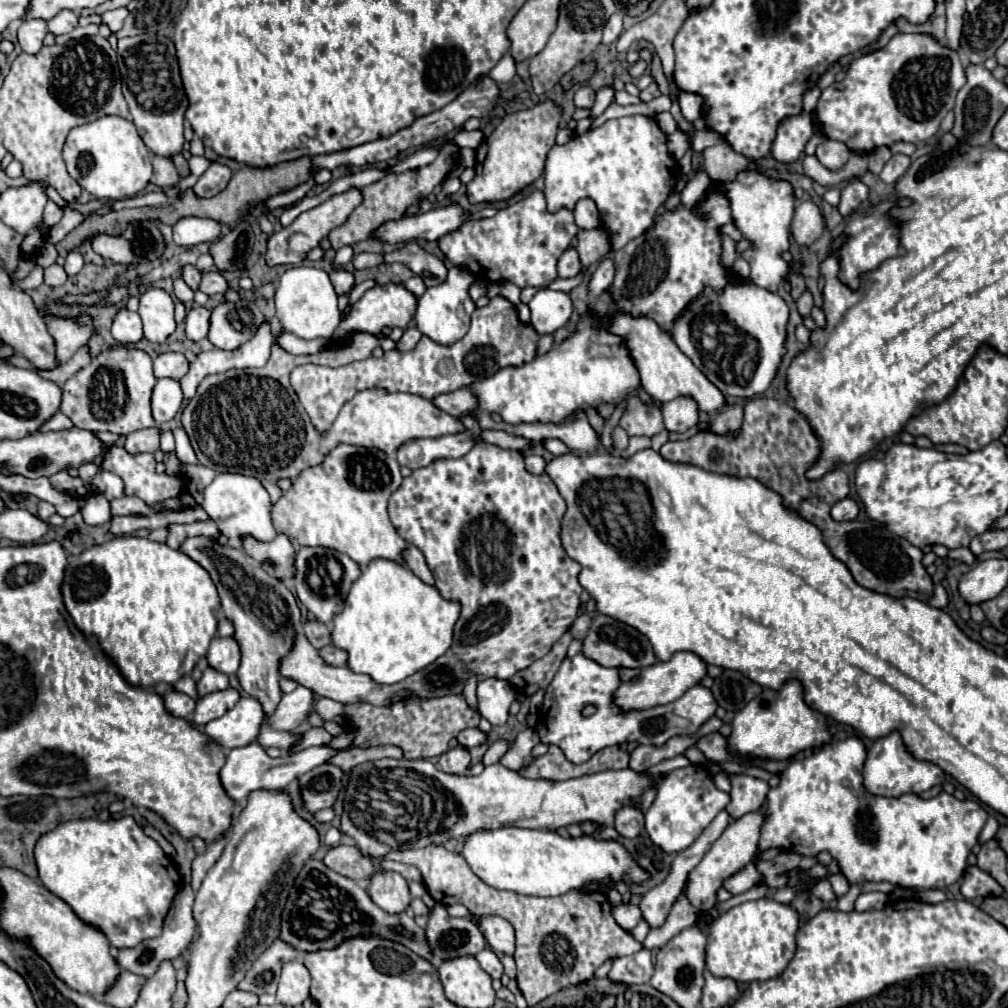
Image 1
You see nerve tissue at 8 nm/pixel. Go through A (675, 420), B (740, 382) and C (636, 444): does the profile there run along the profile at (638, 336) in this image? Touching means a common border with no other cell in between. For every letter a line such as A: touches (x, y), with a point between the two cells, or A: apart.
A: touches (685, 396)
B: touches (696, 366)
C: apart

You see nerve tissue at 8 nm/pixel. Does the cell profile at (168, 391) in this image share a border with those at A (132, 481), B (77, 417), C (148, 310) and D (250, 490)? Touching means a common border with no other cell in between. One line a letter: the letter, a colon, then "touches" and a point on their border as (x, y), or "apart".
A: apart
B: touches (151, 405)
C: apart
D: apart

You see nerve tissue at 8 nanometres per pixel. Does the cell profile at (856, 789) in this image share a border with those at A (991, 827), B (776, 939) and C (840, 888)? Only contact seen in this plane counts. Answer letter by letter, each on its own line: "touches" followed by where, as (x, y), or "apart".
A: touches (982, 827)
B: apart
C: touches (845, 877)

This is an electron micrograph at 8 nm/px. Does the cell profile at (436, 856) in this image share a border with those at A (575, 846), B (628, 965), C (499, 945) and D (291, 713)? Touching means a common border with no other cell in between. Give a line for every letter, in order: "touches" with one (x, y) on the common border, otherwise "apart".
A: touches (511, 890)
B: touches (628, 954)
C: touches (507, 920)
D: apart

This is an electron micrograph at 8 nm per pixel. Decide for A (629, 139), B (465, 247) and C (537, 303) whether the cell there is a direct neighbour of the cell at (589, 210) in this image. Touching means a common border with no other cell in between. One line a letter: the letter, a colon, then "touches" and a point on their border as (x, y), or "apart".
A: touches (594, 205)
B: touches (574, 220)
C: apart

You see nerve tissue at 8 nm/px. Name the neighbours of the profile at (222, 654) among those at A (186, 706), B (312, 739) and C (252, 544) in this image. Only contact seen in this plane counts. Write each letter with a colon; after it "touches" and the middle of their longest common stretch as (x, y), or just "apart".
A: apart
B: apart
C: apart

